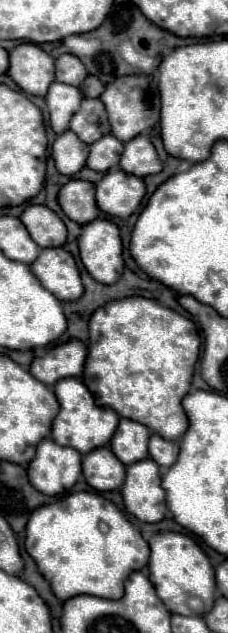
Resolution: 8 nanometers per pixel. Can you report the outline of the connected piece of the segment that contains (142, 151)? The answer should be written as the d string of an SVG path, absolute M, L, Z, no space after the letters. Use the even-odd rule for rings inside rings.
M136 136L134 140L128 140L124 144L120 168L128 174L144 178L150 174L158 174L162 170L162 162L158 160L152 142L146 136Z

